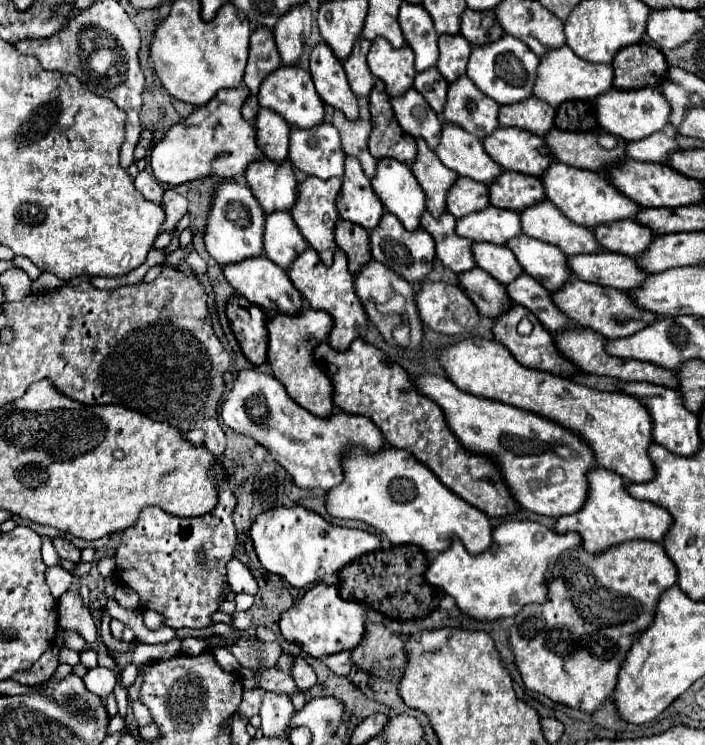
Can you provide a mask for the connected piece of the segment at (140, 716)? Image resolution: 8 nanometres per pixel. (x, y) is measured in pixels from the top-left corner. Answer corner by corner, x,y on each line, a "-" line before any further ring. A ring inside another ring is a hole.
137,699
135,703
133,703
133,711
135,711
135,719
137,719
137,723
139,723
139,727
143,727
143,725
147,725
147,723
151,723
151,717
149,717
149,711
145,709
145,705

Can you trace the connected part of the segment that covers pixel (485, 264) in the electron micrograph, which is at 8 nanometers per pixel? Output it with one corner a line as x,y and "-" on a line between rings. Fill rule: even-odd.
473,243
473,257
477,267
487,271
491,277
495,277
503,285
509,285
523,273
523,267
505,245

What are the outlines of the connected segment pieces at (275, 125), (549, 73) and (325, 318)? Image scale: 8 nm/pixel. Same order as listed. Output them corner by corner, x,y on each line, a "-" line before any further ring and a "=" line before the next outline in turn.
259,109
257,119
257,143
267,159
283,163
289,155
289,131
291,127
283,117
277,117
271,109
=
567,45
563,49
549,51
537,69
537,81
533,95
551,107
559,107
565,101
593,101
613,87
613,67
611,65
593,65
577,57
=
305,309
301,317
271,317
267,323
269,329
269,349
267,361
273,375
285,385
287,393
309,413
317,417
333,415
333,383
325,371
317,365
313,351
319,343
327,341
329,331
333,329
333,319
327,313
317,313
315,309

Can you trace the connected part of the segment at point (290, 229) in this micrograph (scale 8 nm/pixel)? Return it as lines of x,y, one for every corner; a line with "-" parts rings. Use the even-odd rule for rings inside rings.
271,213
265,217
263,249
275,265
287,271
307,247
309,243
297,229
291,213

